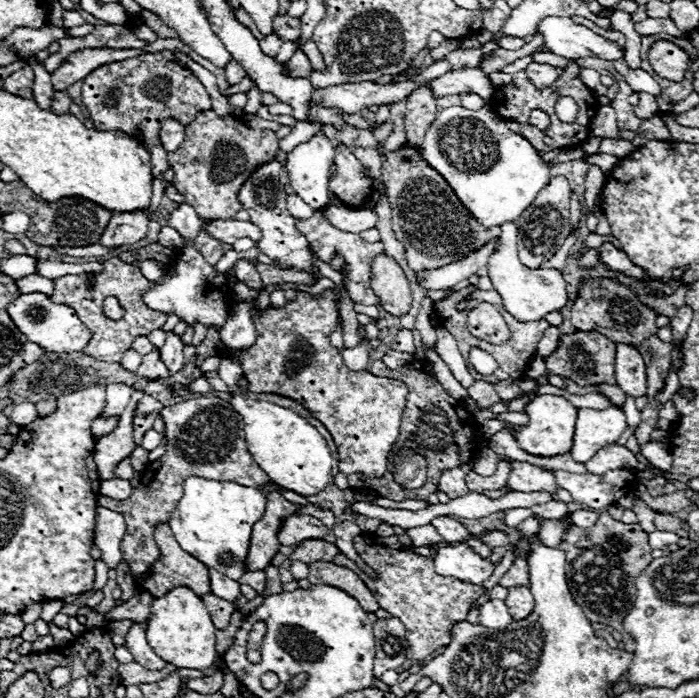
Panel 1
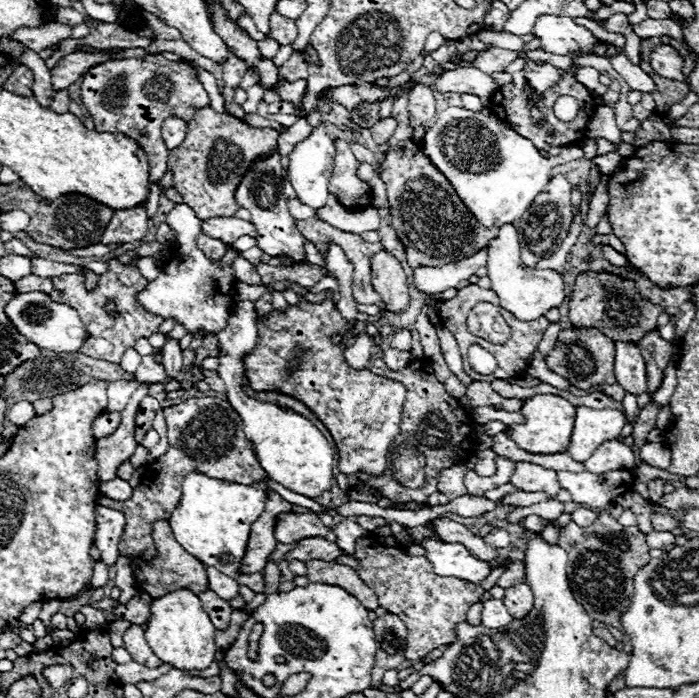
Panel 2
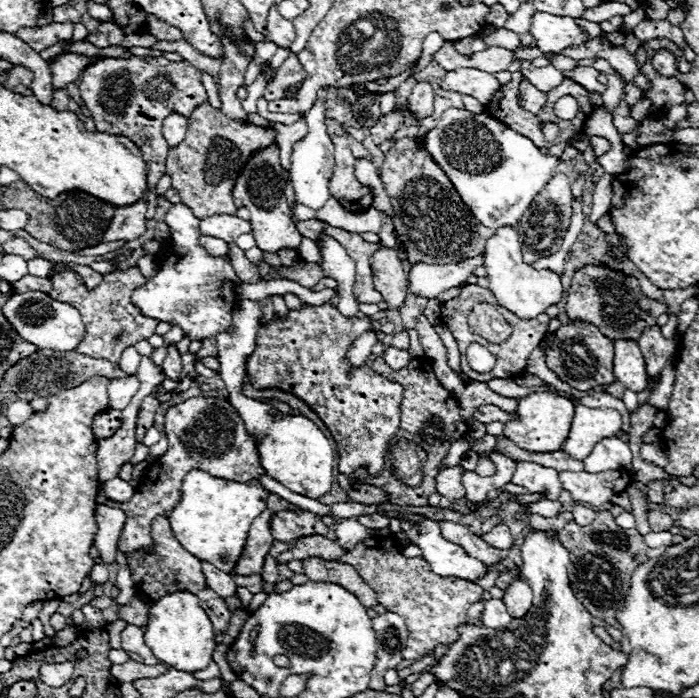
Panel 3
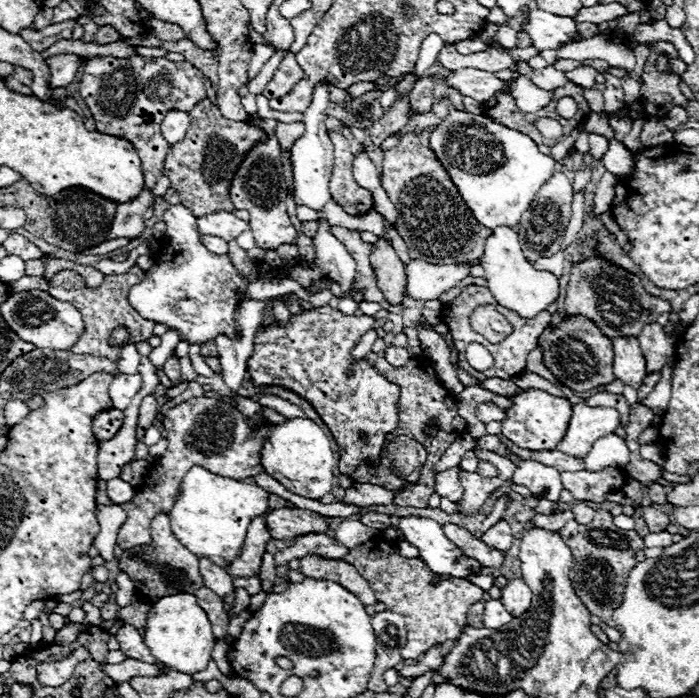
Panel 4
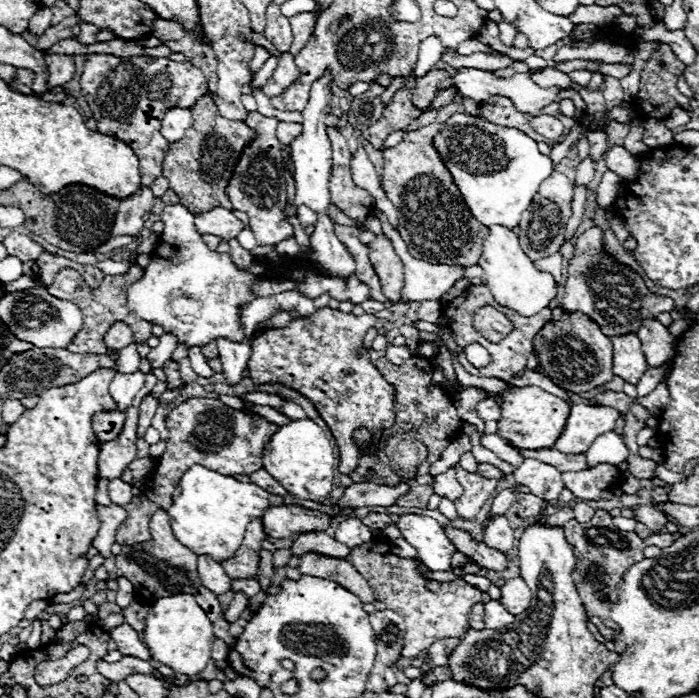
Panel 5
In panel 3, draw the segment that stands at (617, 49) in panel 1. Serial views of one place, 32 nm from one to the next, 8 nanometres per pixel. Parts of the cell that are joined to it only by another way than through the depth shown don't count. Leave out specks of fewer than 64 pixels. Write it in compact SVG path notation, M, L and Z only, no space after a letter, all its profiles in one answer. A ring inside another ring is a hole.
M540 12L534 16L530 34L538 42L538 48L542 52L554 52L560 54L570 46L580 46L590 40L588 32L584 32L574 18L570 16L554 16Z

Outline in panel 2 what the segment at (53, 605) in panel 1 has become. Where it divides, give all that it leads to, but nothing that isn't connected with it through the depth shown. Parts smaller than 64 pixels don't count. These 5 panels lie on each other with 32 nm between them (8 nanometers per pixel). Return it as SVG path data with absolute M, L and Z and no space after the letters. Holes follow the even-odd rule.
M48 600L43 602L42 610L39 614L39 619L45 624L49 634L52 632L51 618L59 611L61 600Z

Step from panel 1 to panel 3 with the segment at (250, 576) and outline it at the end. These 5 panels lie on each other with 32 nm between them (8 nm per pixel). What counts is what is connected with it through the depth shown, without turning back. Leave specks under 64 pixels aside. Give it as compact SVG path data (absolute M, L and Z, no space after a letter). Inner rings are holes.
M252 574L252 576L236 576L234 582L236 582L236 586L246 586L252 594L262 592L262 576L260 576L260 574Z

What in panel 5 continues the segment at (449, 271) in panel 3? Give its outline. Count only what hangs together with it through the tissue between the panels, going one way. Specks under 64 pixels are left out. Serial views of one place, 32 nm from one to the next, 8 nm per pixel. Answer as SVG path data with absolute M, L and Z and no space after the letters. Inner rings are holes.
M379 210L373 213L380 218L382 231L390 236L402 264L404 264L404 288L402 288L402 300L440 300L442 294L446 294L460 278L464 278L464 268L458 266L446 266L446 264L428 264L424 260L416 260L408 254L408 248L400 234L388 222L386 216Z

